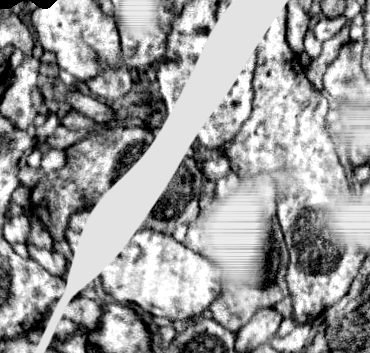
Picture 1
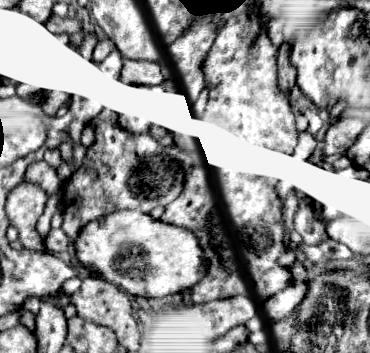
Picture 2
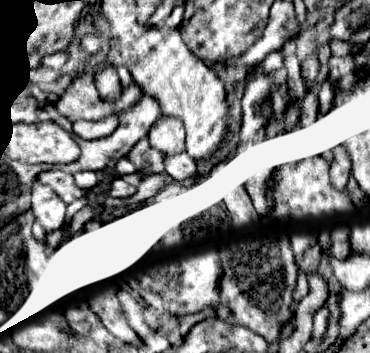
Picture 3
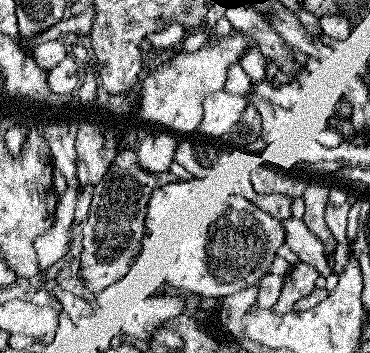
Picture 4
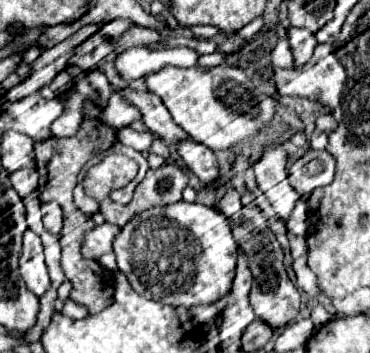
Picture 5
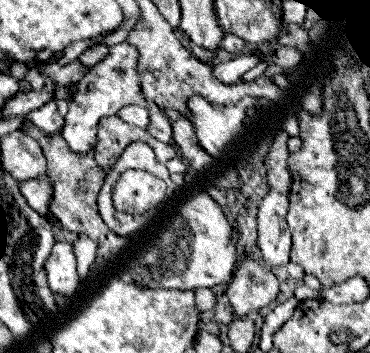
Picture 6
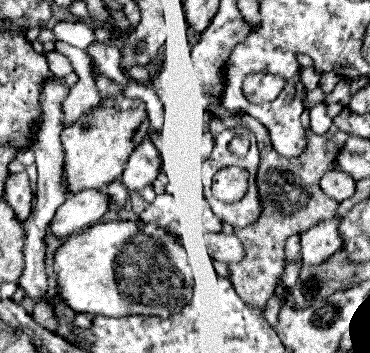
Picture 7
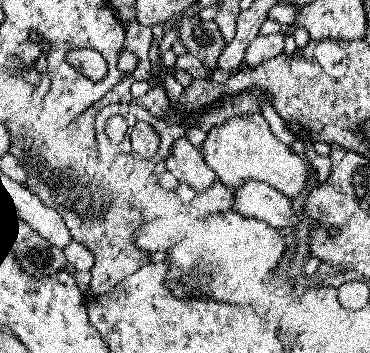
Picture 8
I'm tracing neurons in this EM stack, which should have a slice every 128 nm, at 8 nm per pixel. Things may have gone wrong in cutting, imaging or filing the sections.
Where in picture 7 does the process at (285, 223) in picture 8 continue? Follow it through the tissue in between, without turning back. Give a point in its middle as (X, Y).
(82, 209)

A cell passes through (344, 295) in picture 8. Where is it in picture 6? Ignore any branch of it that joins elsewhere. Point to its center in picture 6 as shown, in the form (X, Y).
(356, 290)

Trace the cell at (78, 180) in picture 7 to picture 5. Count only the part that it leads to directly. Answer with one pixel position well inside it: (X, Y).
(220, 107)

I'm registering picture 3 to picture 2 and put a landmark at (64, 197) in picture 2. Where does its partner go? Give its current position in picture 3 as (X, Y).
(82, 202)

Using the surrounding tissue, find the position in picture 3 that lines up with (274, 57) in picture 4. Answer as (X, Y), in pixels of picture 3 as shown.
(122, 76)

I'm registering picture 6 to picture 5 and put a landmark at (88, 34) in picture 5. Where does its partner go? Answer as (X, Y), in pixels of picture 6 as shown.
(105, 48)

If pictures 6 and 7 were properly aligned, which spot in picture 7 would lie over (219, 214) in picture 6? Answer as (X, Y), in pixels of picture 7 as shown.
(91, 240)

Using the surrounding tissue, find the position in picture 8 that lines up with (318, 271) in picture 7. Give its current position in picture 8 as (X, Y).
(40, 260)

